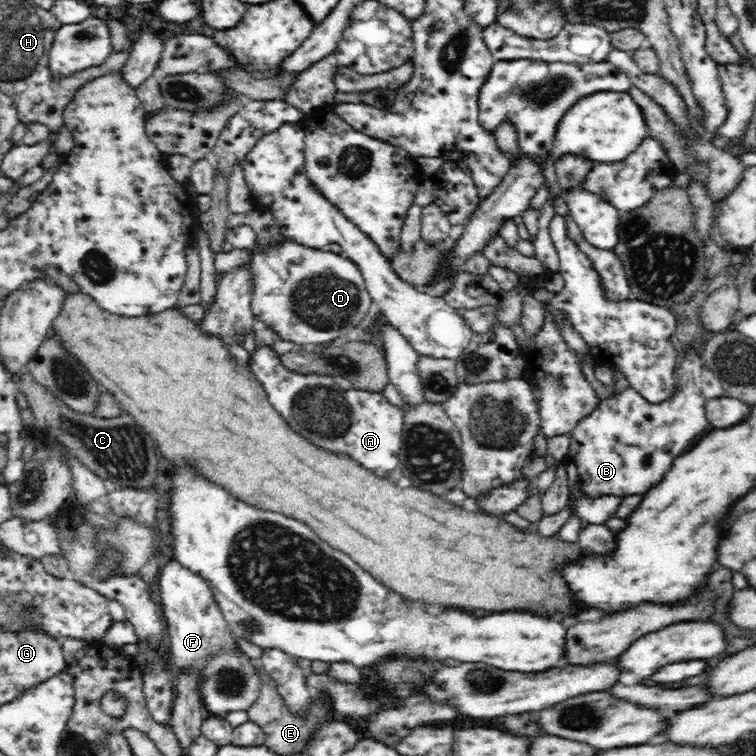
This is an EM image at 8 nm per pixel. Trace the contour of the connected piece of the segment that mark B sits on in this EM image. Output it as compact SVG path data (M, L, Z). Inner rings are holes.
M698 312L694 340L686 345L685 356L676 370L678 390L671 396L672 400L652 404L628 387L614 398L601 400L598 408L578 421L569 432L568 454L561 464L566 471L569 490L567 507L578 519L577 528L586 528L588 524L576 514L578 498L644 494L648 486L656 486L656 482L660 482L660 478L670 470L675 459L682 454L680 448L688 448L696 442L700 438L696 432L710 428L704 416L705 396L701 389L701 376L706 367L701 348L709 335L701 312Z

